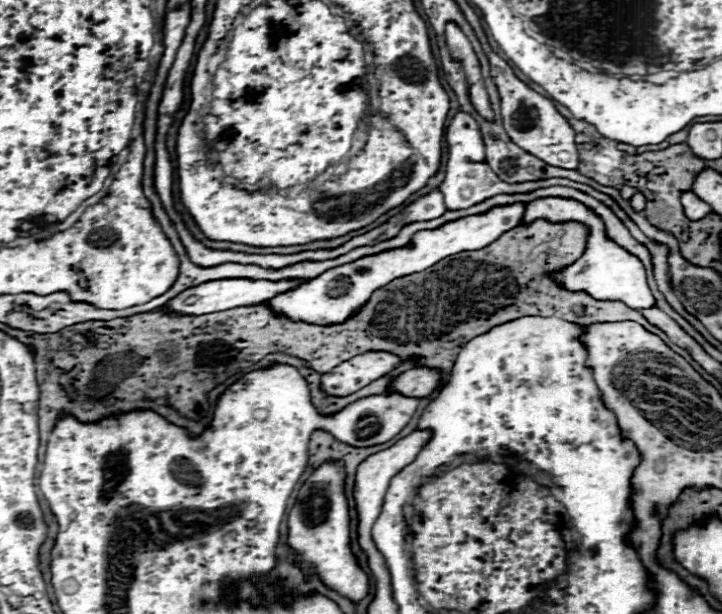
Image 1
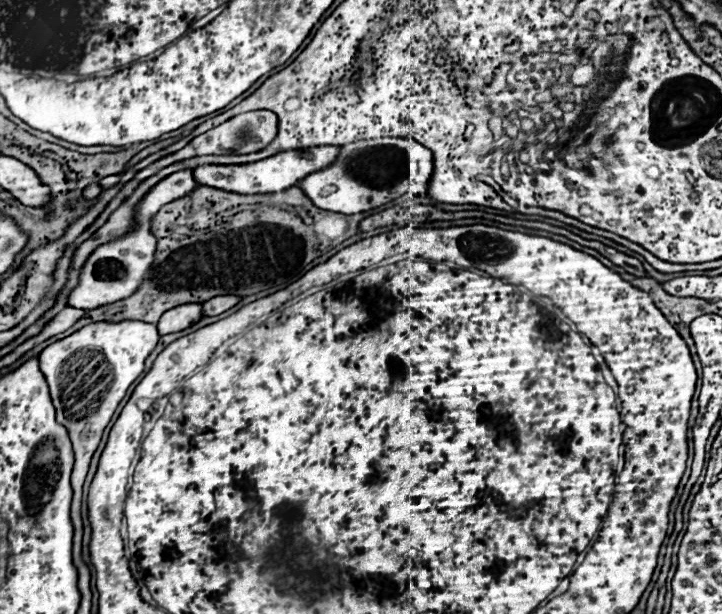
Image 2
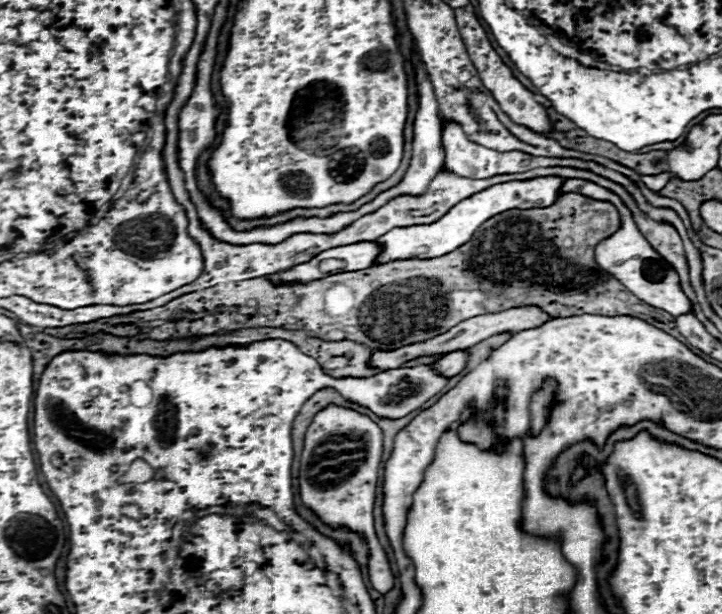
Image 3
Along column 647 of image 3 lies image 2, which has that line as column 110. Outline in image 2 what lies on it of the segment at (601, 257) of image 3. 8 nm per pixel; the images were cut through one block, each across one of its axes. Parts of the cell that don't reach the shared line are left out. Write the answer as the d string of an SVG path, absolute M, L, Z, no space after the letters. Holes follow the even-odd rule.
M192 170L174 172L174 174L166 176L164 180L160 180L156 186L152 186L152 190L148 190L148 194L134 206L134 228L128 234L98 246L94 250L94 254L90 254L90 258L84 262L84 266L78 274L78 284L68 294L68 306L88 310L88 308L118 302L118 300L134 294L136 288L142 284L142 278L154 260L156 238L150 232L152 216L164 204L182 198L184 194L192 192L196 186L198 186L198 182L192 178Z

